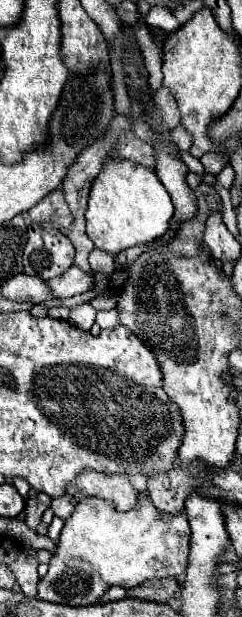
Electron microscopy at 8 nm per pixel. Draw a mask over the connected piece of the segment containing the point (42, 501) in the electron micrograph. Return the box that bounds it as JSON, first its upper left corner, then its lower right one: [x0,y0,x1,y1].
[25,494,49,530]

